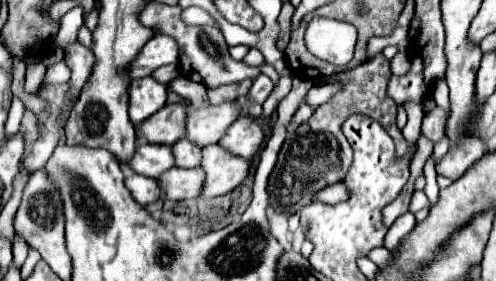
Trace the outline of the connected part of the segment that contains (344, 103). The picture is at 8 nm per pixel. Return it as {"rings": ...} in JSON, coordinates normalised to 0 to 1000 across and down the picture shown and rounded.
{"rings":[[[768,189],[710,249],[685,260],[677,292],[690,299],[690,327],[677,335],[669,363],[649,370],[633,399],[633,413],[609,441],[609,463],[593,470],[593,491],[585,498],[585,512],[573,505],[565,534],[560,598],[556,612],[548,612],[540,648],[544,726],[560,762],[577,762],[577,769],[601,762],[609,733],[621,733],[633,719],[637,683],[685,648],[698,626],[710,584],[710,527],[685,463],[690,434],[702,420],[698,406],[726,399],[762,427],[798,512],[798,562],[810,562],[831,527],[831,512],[823,512],[810,491],[798,441],[802,374],[780,338],[782,285],[790,267],[784,249],[786,221],[778,221],[784,214]]]}

